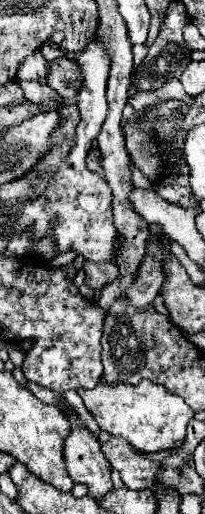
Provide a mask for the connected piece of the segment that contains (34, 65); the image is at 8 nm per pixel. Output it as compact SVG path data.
M35 52L33 56L25 58L19 68L17 68L17 78L19 80L39 80L45 76L45 68L49 66L47 60L41 60L39 52Z

